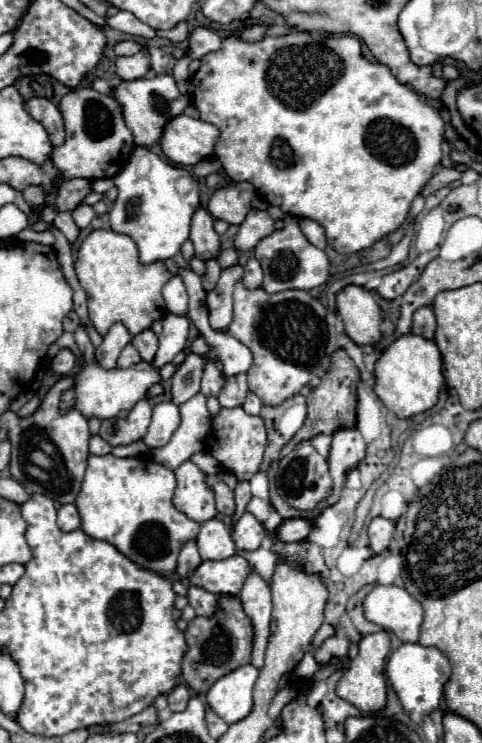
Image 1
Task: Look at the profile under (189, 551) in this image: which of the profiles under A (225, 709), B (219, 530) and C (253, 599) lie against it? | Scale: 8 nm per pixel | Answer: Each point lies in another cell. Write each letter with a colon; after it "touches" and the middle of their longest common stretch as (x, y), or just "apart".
A: apart
B: touches (198, 550)
C: apart

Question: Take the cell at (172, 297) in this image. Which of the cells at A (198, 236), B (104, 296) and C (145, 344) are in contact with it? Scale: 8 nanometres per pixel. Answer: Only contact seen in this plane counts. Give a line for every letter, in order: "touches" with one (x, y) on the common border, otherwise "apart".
A: apart
B: touches (162, 292)
C: apart

